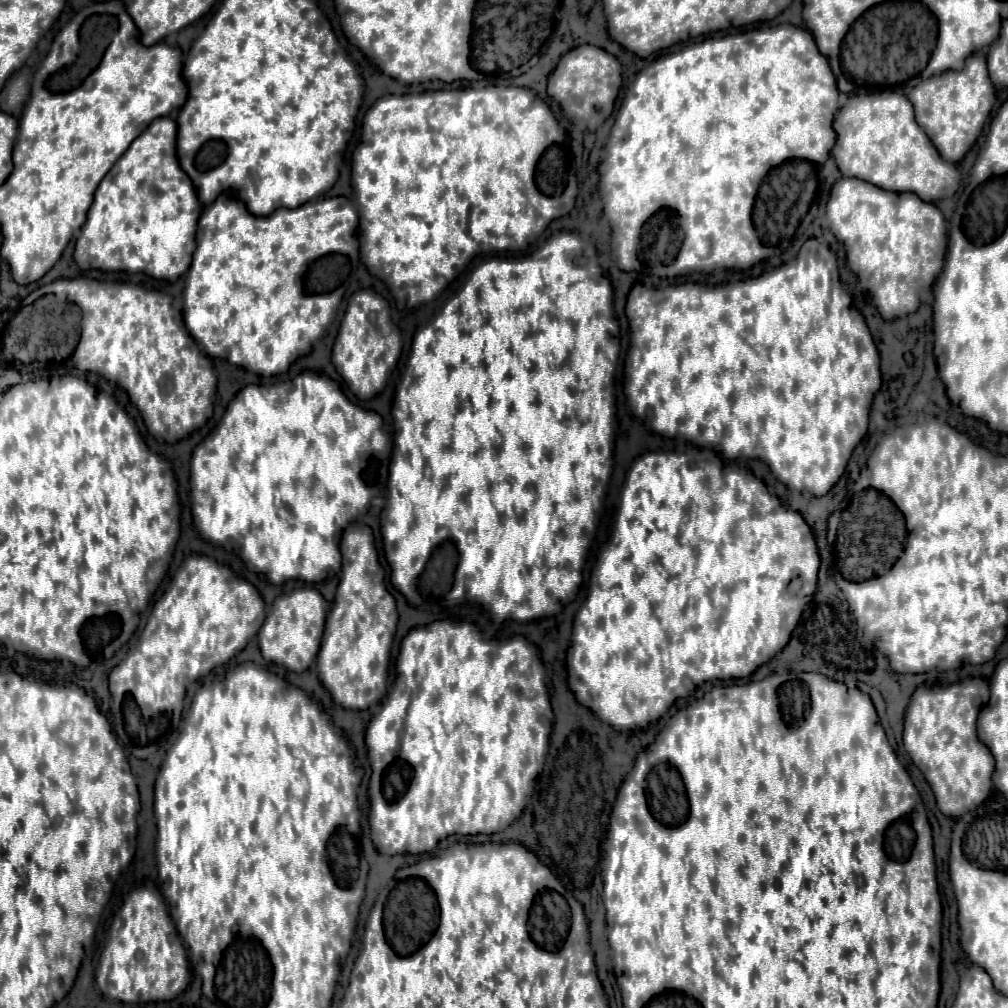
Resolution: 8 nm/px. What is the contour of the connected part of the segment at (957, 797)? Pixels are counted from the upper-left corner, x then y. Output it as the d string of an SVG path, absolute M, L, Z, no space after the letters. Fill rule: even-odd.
M966 678L946 688L918 686L906 710L904 748L932 786L938 808L954 818L980 806L992 790L994 756L976 732L978 712L988 698L986 680Z

